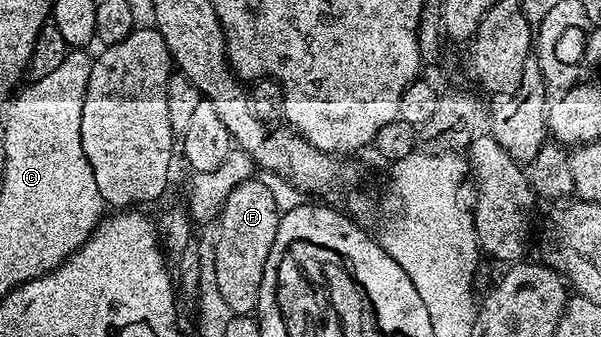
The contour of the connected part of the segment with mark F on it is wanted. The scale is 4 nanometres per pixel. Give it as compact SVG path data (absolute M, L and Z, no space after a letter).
M259 179L240 181L221 207L216 222L216 281L224 301L235 315L249 315L257 308L263 267L267 263L267 255L271 255L271 243L275 243L275 231L279 231L280 222L281 213L275 207L275 199Z

